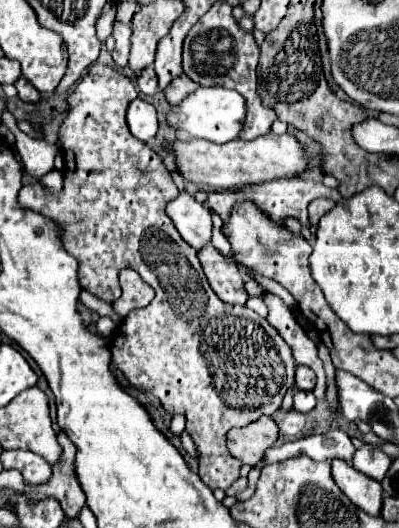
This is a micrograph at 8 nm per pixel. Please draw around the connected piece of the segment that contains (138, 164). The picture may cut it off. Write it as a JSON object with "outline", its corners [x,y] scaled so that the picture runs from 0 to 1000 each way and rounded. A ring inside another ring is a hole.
{"outline":[[[231,121],[170,186],[175,212],[145,246],[160,295],[160,356],[140,367],[115,367],[100,348],[55,352],[45,383],[70,398],[110,405],[155,432],[155,466],[195,492],[195,530],[211,549],[266,572],[286,572],[301,564],[296,515],[306,508],[336,508],[361,534],[391,549],[391,564],[366,583],[328,589],[286,625],[276,648],[281,689],[316,712],[326,731],[386,746],[426,788],[456,784],[466,792],[466,818],[481,826],[506,864],[501,905],[531,928],[571,928],[581,913],[596,909],[607,879],[576,864],[566,818],[586,807],[617,807],[662,784],[687,784],[717,739],[737,731],[742,686],[717,648],[667,602],[617,580],[556,572],[526,545],[491,473],[456,455],[416,405],[416,386],[441,375],[451,360],[431,345],[406,295],[371,273],[331,261],[321,246],[316,208],[341,182],[341,163],[321,144],[261,121]],[[612,773],[657,773],[657,780],[607,780]]]}

